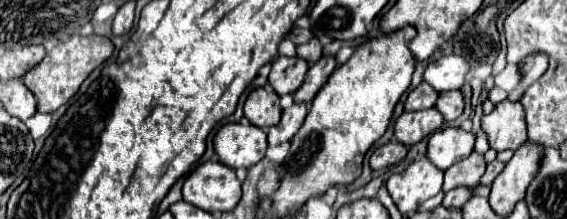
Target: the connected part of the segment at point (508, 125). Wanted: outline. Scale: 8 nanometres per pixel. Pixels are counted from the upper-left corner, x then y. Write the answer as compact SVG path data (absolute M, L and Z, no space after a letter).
M501 102L495 110L481 120L481 128L489 136L491 148L497 152L501 150L517 150L521 144L527 142L527 126L525 126L525 112L519 102Z

